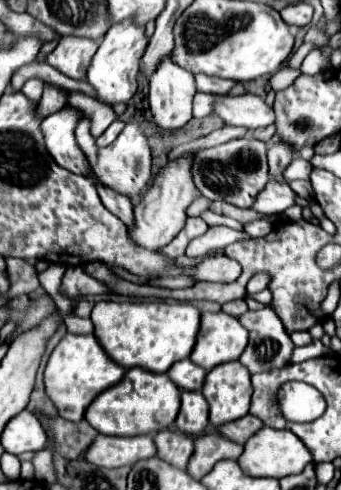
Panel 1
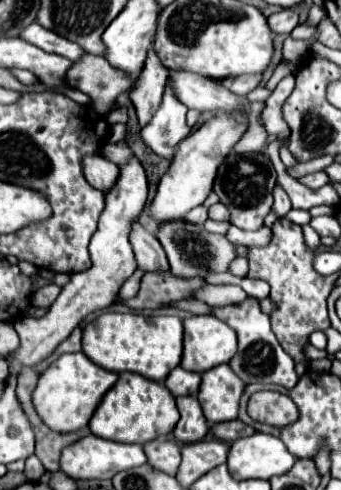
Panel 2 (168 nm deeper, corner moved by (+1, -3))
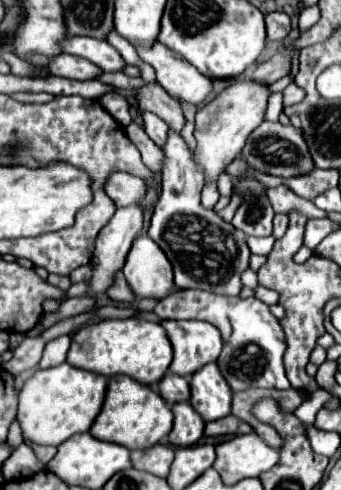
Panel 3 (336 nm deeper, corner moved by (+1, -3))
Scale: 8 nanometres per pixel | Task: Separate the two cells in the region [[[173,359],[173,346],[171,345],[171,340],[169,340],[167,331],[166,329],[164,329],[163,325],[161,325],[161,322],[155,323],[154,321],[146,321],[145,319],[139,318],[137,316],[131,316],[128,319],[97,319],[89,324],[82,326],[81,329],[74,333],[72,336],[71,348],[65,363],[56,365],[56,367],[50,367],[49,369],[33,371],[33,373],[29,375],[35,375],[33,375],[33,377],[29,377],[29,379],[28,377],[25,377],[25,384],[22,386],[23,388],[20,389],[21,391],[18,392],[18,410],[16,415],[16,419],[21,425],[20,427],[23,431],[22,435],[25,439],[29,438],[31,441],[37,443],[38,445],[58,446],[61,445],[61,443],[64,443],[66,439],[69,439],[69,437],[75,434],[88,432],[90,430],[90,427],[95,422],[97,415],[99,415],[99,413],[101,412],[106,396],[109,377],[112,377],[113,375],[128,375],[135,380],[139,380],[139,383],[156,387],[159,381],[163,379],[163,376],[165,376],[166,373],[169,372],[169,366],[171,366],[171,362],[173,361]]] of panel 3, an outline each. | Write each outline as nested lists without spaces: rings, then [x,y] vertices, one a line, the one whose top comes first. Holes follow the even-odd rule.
[[[131,316],[128,319],[97,319],[82,326],[72,336],[66,363],[108,378],[128,375],[139,383],[156,387],[169,372],[173,359],[173,346],[161,322]]]
[[[66,362],[49,369],[33,371],[29,375],[32,374],[35,375],[29,377],[29,379],[25,377],[25,384],[20,389],[21,391],[18,392],[16,419],[21,425],[24,438],[29,438],[38,445],[58,446],[75,434],[88,432],[97,415],[101,412],[108,387],[108,377],[81,369],[80,367],[74,367]]]

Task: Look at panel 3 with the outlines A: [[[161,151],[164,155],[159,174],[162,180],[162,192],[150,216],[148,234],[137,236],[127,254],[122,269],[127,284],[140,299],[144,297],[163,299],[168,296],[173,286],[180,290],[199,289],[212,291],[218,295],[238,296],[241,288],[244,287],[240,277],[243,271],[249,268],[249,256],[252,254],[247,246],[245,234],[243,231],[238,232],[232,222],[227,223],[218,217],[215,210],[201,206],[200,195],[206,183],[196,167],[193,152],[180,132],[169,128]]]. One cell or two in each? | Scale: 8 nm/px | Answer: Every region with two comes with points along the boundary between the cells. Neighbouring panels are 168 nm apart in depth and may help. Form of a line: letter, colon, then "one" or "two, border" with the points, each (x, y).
A: two, border (148, 234), (169, 261), (172, 268), (174, 285)

